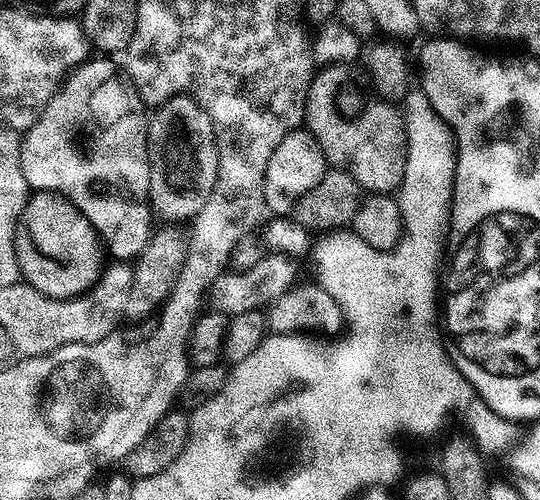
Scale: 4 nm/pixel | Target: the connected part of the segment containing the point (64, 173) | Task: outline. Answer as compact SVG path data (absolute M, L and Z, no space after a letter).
M96 55L81 65L76 66L67 77L64 78L63 85L57 89L56 93L50 99L50 103L42 111L40 118L29 127L23 134L20 142L20 162L22 163L22 175L26 175L29 186L33 190L46 193L60 193L63 197L72 201L80 211L82 211L93 226L102 236L103 242L109 250L116 249L117 258L130 259L139 256L144 250L144 244L154 232L154 214L148 203L148 192L150 191L150 163L148 162L148 118L146 106L141 101L140 96L136 94L136 87L128 80L122 72L121 66L116 65L115 60L109 59L104 55Z

